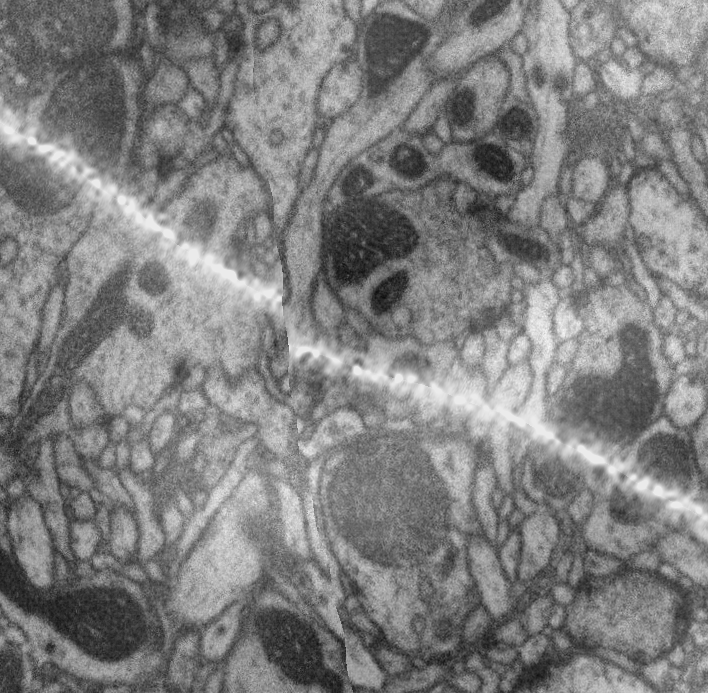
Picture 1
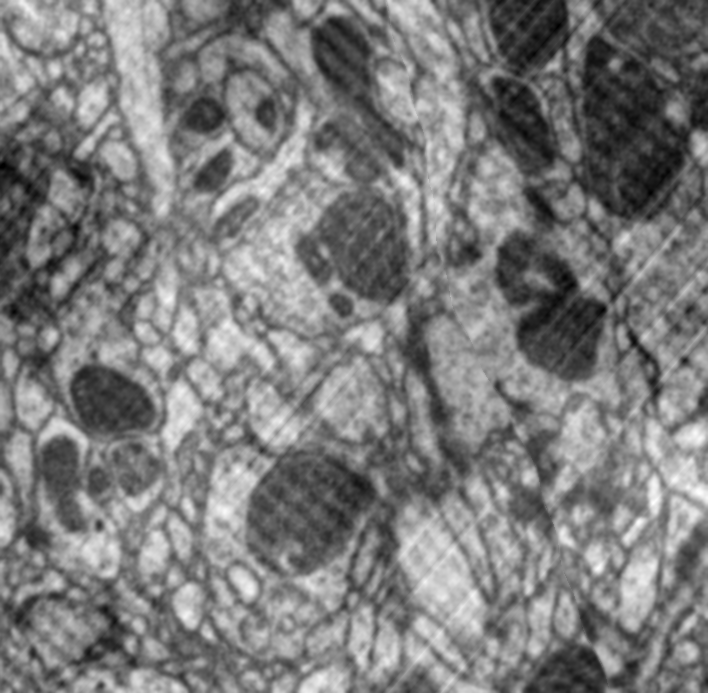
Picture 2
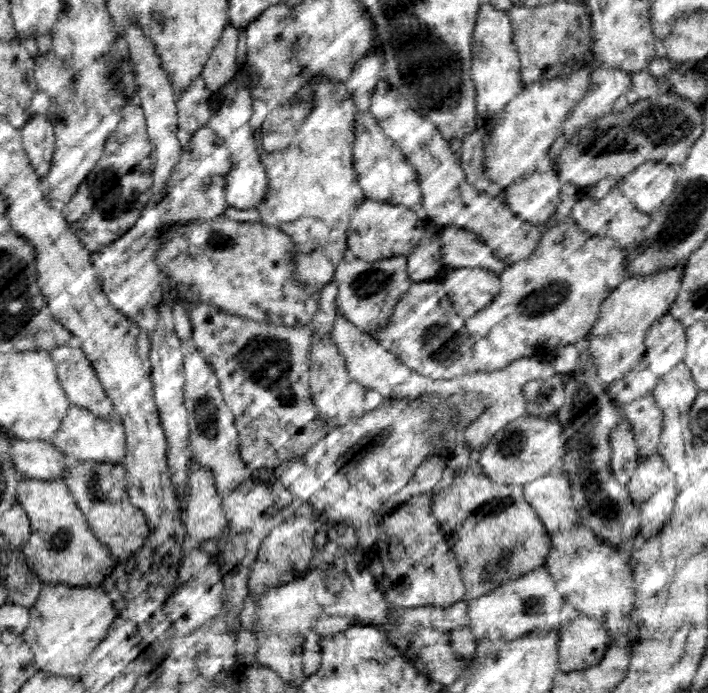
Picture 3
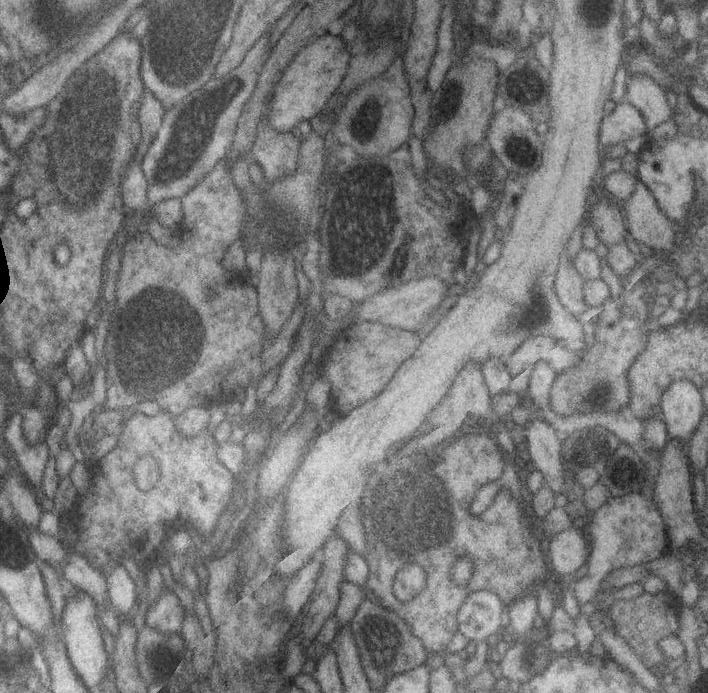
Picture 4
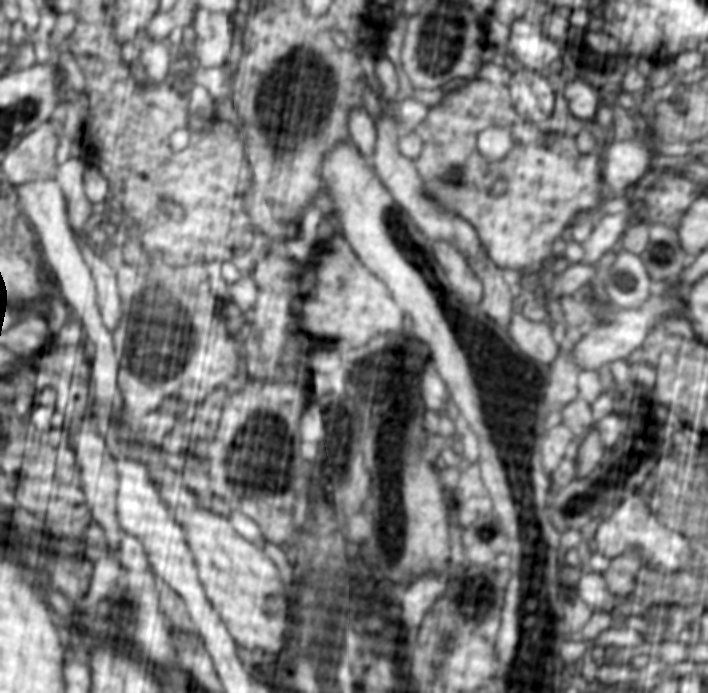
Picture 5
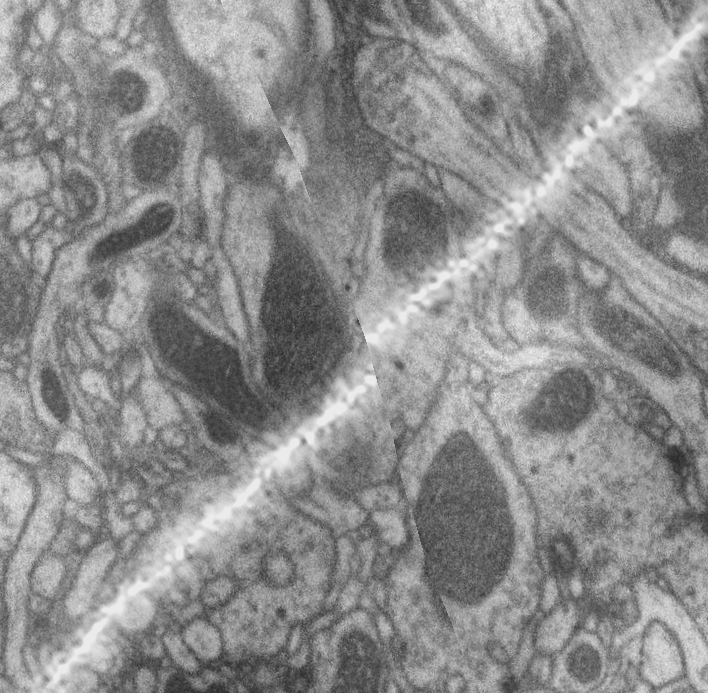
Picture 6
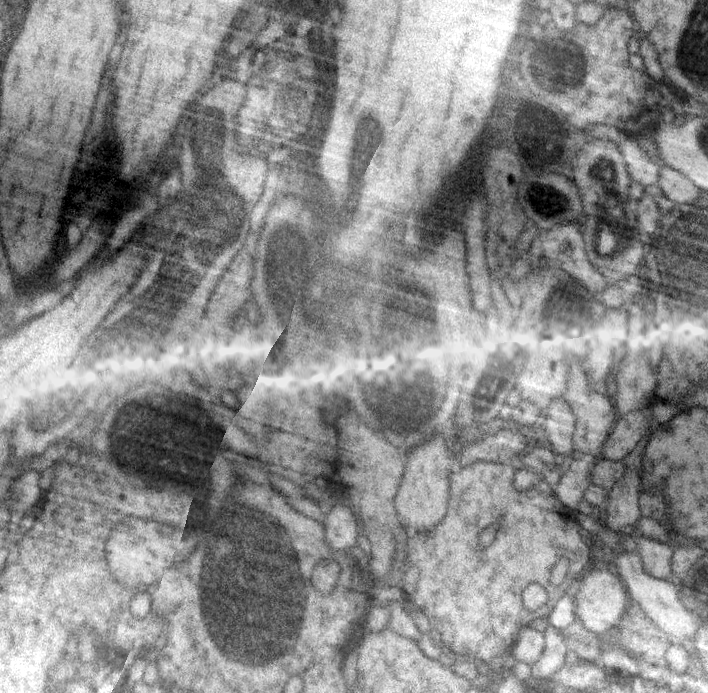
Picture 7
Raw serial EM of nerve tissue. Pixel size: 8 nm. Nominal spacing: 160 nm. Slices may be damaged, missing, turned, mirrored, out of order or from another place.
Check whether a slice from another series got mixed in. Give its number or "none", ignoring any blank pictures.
3

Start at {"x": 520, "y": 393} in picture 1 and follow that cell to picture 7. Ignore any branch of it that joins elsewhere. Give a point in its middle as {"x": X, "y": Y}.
{"x": 543, "y": 377}

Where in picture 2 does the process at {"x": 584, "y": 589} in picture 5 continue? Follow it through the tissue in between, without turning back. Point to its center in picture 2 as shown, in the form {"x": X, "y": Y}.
{"x": 122, "y": 166}

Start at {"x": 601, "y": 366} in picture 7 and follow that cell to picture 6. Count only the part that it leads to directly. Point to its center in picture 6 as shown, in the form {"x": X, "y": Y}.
{"x": 95, "y": 382}

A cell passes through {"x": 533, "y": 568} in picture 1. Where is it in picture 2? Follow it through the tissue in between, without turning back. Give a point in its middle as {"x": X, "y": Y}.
{"x": 154, "y": 556}

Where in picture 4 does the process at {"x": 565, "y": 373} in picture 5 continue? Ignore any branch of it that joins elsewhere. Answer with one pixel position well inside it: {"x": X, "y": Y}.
{"x": 569, "y": 284}

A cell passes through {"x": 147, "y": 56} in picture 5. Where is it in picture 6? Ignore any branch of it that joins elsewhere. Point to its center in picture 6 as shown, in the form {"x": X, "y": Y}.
{"x": 705, "y": 674}

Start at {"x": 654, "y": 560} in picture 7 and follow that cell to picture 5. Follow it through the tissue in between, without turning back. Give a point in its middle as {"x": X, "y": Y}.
{"x": 702, "y": 220}

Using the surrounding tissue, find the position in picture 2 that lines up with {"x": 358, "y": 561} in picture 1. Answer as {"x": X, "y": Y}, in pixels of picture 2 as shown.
{"x": 346, "y": 567}

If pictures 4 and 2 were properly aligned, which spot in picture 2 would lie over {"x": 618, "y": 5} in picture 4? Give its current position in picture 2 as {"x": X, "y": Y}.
{"x": 106, "y": 36}

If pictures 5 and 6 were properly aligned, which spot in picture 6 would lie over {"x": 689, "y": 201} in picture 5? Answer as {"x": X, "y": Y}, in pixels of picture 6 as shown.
{"x": 58, "y": 581}

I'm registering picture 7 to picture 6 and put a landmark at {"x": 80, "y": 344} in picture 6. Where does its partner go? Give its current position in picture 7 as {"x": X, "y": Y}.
{"x": 623, "y": 311}

